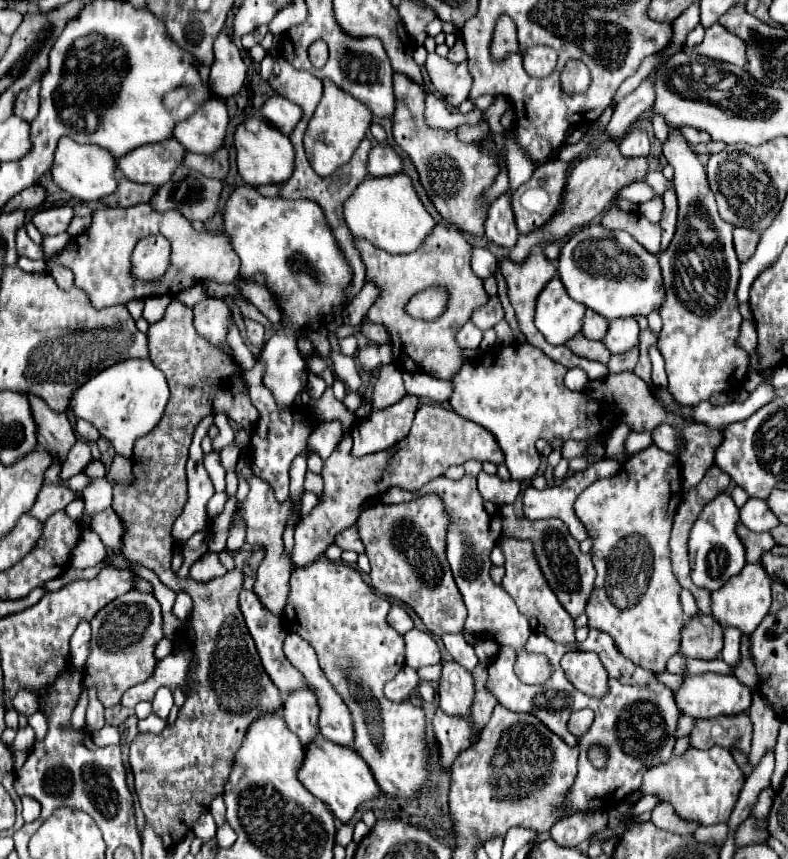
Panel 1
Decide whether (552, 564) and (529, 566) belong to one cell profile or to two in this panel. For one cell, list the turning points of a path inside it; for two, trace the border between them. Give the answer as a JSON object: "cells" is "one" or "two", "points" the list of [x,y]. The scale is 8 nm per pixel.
{"cells":"two","points":[[504,536],[534,541],[535,555],[538,557],[543,575],[547,578],[547,583],[549,583],[555,595],[559,598],[559,603],[561,603]]}

